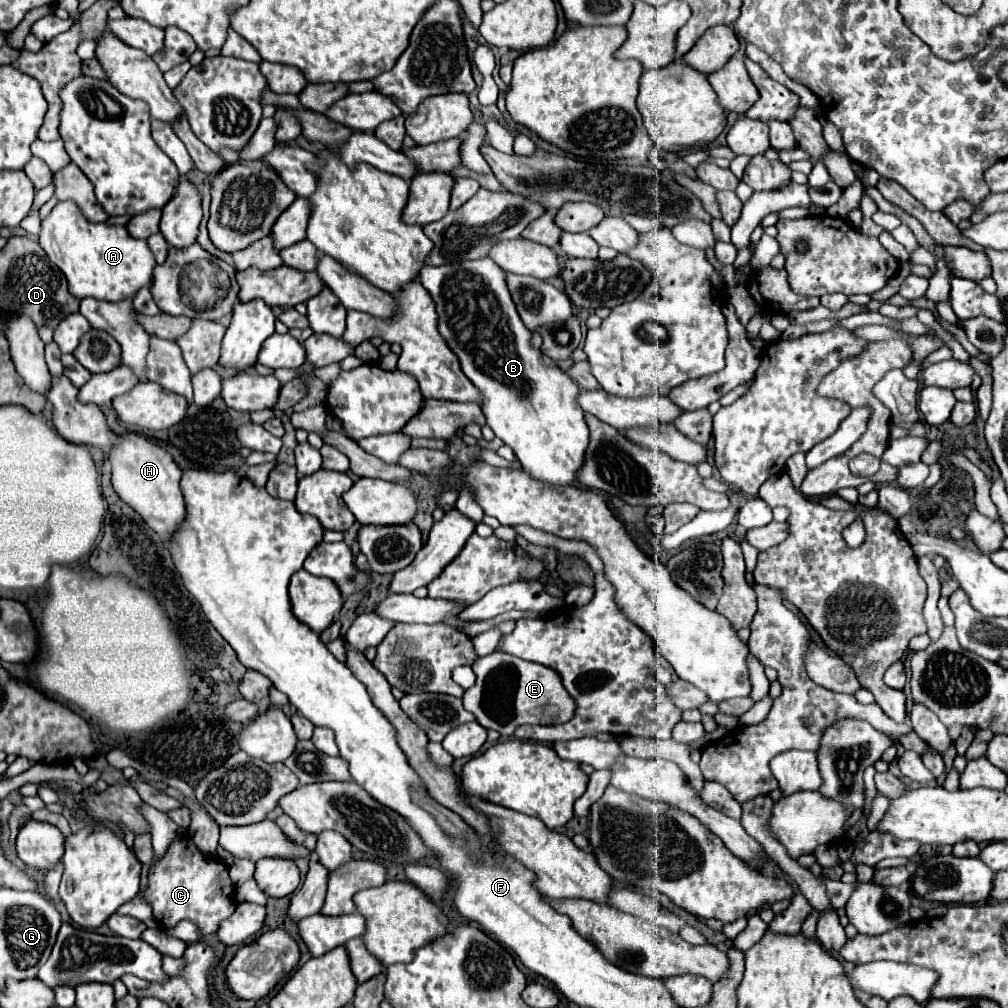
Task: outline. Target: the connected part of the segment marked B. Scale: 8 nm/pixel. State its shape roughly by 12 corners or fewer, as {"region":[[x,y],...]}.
{"region":[[492,258],[426,266],[440,334],[528,476],[576,486],[578,386]]}

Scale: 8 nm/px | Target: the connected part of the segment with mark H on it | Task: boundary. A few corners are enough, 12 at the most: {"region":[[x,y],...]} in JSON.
{"region":[[130,432],[112,486],[168,544],[188,514],[182,470]]}

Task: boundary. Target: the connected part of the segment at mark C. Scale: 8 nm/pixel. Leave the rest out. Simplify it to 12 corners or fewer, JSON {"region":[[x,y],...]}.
{"region":[[190,838],[150,866],[146,902],[162,928],[214,934],[234,912],[222,862]]}

